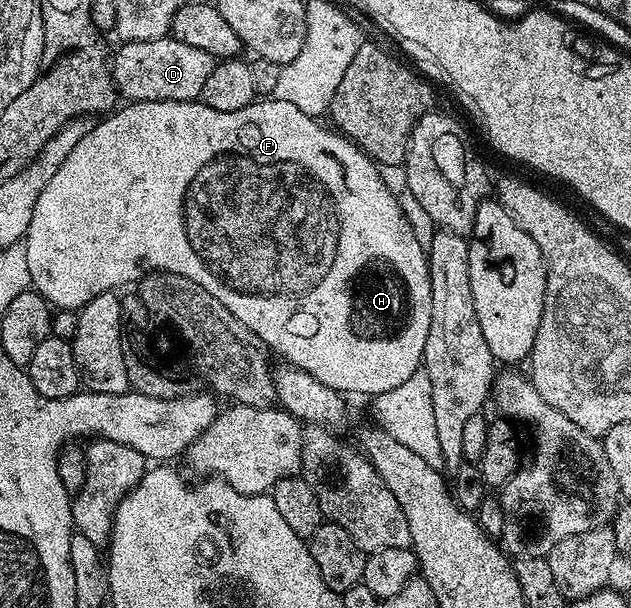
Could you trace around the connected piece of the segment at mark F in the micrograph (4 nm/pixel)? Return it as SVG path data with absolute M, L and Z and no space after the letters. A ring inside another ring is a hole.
M256 99L248 107L240 107L240 111L216 111L203 105L201 100L135 101L123 106L122 110L119 108L103 116L94 124L92 131L88 131L88 135L72 147L72 155L60 163L60 171L48 179L48 187L44 187L44 191L40 191L40 199L36 199L36 211L32 211L32 223L24 238L30 283L55 310L77 311L96 299L96 295L121 290L121 285L129 281L137 282L147 273L171 273L192 279L192 283L200 283L208 295L216 295L216 299L220 299L220 303L224 303L224 307L228 307L228 311L232 311L232 315L236 315L248 331L255 333L267 349L277 356L279 353L283 362L308 371L308 375L316 375L320 383L343 395L377 395L391 391L420 368L432 312L427 250L423 242L422 245L418 242L397 195L386 186L382 178L383 170L371 161L369 155L333 128L325 129L321 120L304 115L300 107L273 99ZM374 253L378 253L378 257L390 257L390 261L402 269L402 277L410 281L410 297L414 297L414 321L410 321L410 329L406 329L402 337L394 337L394 341L354 341L354 337L350 337L350 329L346 329L346 309L350 309L350 305L346 305L346 281L350 281L350 273L354 273L366 257L374 257Z

